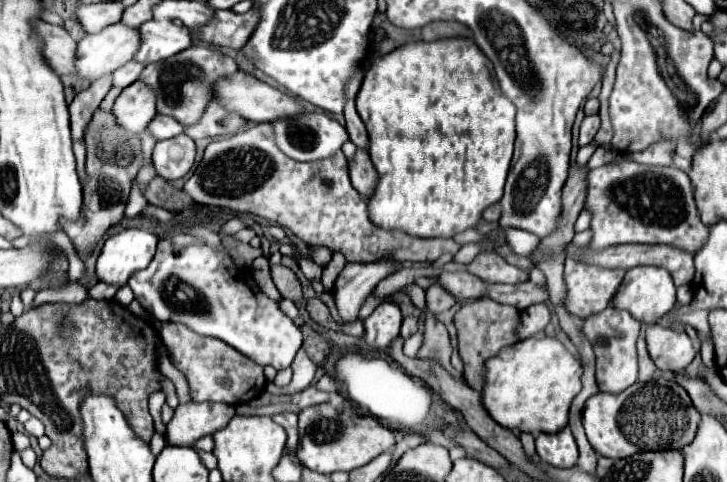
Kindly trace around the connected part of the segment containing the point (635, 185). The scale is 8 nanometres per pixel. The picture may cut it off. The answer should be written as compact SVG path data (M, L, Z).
M621 160L617 164L595 168L589 172L585 206L593 212L593 222L591 222L593 240L589 246L593 246L595 250L613 244L627 244L627 242L663 242L683 252L695 254L697 250L701 250L701 246L709 236L709 228L699 218L689 176L683 170L671 166L647 166L647 164L637 164L633 160Z

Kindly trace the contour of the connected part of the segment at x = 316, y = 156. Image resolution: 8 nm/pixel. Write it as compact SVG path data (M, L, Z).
M311 112L311 114L301 114L297 118L287 118L287 120L277 120L273 122L275 128L275 140L277 146L293 160L323 160L333 156L341 146L349 140L349 134L345 126L341 126L337 120L331 120L325 114Z

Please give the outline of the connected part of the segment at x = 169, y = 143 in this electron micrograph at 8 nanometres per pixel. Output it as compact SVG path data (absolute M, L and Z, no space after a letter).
M181 134L171 140L161 140L153 148L153 166L165 180L183 178L195 162L195 142Z

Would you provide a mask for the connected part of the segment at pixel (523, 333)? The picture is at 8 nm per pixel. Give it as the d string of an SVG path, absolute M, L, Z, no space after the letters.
M533 304L527 310L523 310L517 332L521 338L541 334L549 324L549 320L551 320L551 308L547 304Z

